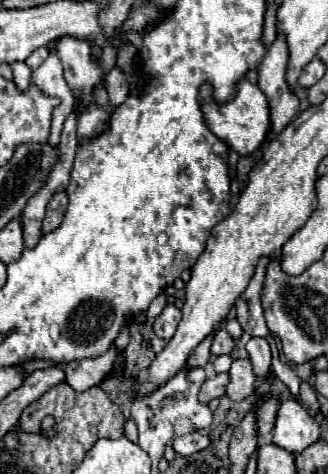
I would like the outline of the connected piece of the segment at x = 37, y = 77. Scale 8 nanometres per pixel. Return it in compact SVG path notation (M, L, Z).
M50 49L48 59L38 69L32 71L32 81L42 89L42 93L46 93L50 97L60 97L60 101L62 101L54 109L52 129L50 129L50 145L58 145L62 125L64 125L66 117L72 113L72 109L74 109L74 95L72 95L70 87L66 85L66 81L62 77L62 63L60 63L54 49Z

